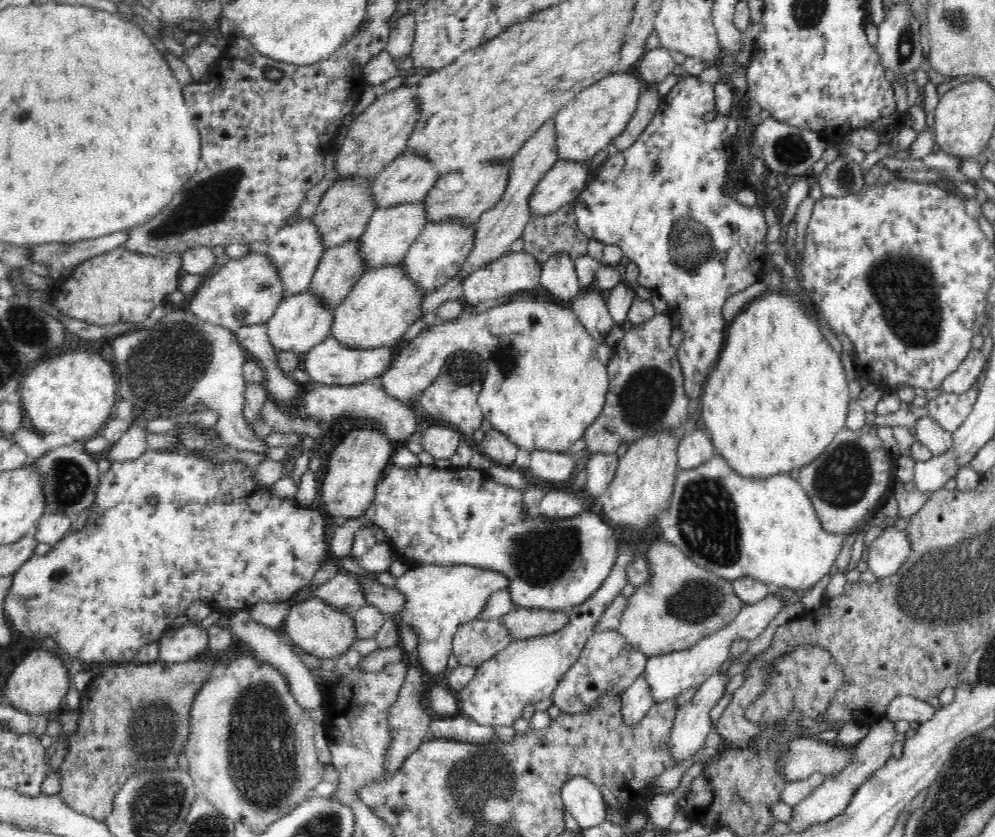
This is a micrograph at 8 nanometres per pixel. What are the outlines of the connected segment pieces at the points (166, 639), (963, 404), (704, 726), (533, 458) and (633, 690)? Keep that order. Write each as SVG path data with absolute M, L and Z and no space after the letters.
M185 624L174 630L166 630L158 643L159 662L186 663L208 648L209 636L206 629Z
M976 384L960 394L937 392L931 395L924 411L934 417L942 429L953 433L968 418L978 394Z
M713 674L707 678L684 706L679 708L671 732L671 750L678 761L689 758L705 746L711 730L710 711L720 700L730 678Z
M534 451L530 453L530 474L550 482L564 482L575 476L582 461L568 452Z
M645 673L638 675L625 689L621 695L621 712L626 724L634 726L646 716L650 710L653 700L650 693L650 685L646 681Z

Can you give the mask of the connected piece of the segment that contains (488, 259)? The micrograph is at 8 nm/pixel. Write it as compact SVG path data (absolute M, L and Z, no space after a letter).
M548 120L546 126L533 134L526 144L519 148L516 158L512 160L510 168L510 180L507 184L502 198L494 205L494 208L487 210L480 215L475 226L475 246L463 268L458 274L460 282L474 274L476 270L488 266L490 263L500 259L509 247L522 237L530 216L530 196L536 188L536 184L558 161L557 134L554 120Z

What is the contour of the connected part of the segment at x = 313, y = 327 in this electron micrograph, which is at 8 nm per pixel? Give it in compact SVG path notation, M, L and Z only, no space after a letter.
M308 288L296 296L286 297L281 301L272 318L266 322L267 333L274 348L280 348L281 351L307 353L311 348L330 337L333 320L334 311L326 308L323 300L319 300L319 296L315 296L315 292Z

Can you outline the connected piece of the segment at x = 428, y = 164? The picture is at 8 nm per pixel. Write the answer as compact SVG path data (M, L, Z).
M406 152L399 154L390 164L386 165L375 176L371 182L372 196L376 208L389 207L398 203L409 203L410 201L424 201L428 191L434 188L438 178L442 174L438 173L436 165L424 155L418 155L417 152Z

